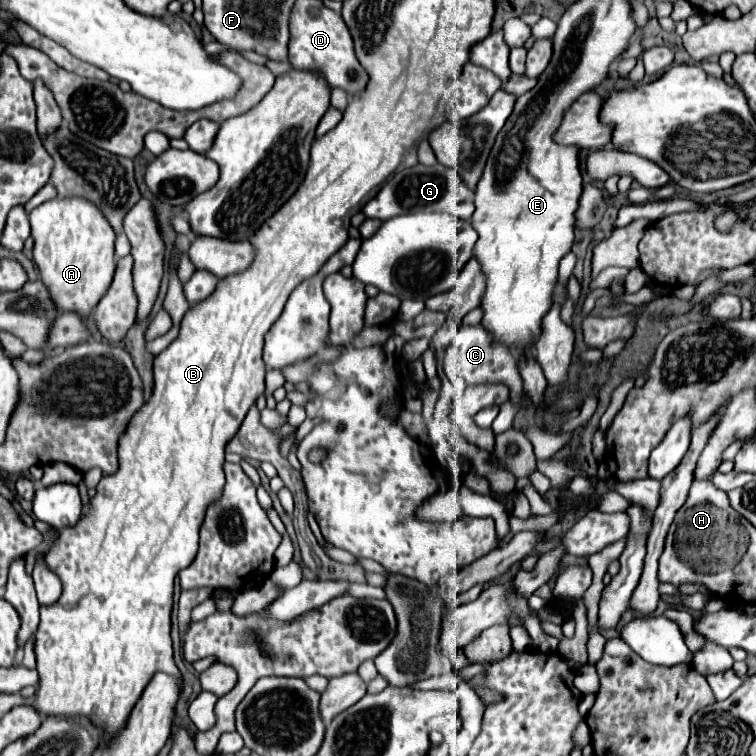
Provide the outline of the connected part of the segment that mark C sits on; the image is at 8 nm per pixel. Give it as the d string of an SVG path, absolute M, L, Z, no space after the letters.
M478 324L478 326L462 326L456 340L450 344L450 348L444 352L442 360L442 370L444 374L458 376L466 384L484 384L484 382L500 382L506 384L510 390L510 402L512 404L522 404L524 402L524 388L522 388L522 378L516 366L514 356L504 348L502 344L496 344L490 340L490 334Z

